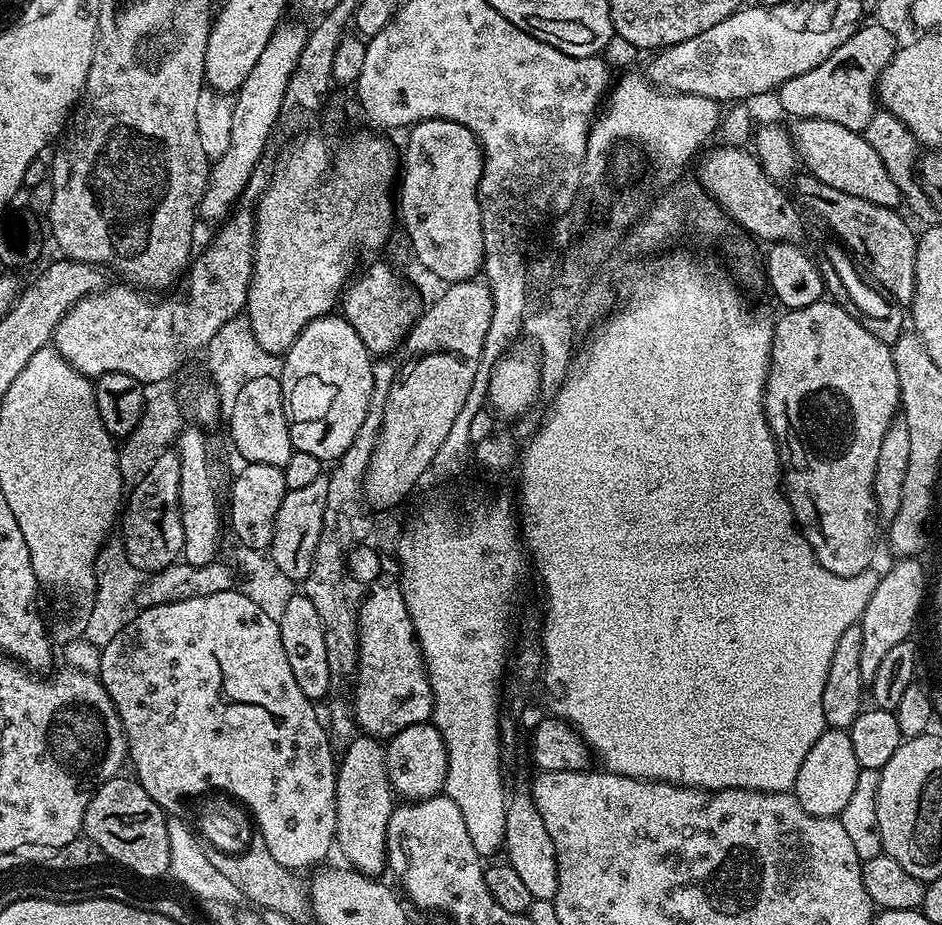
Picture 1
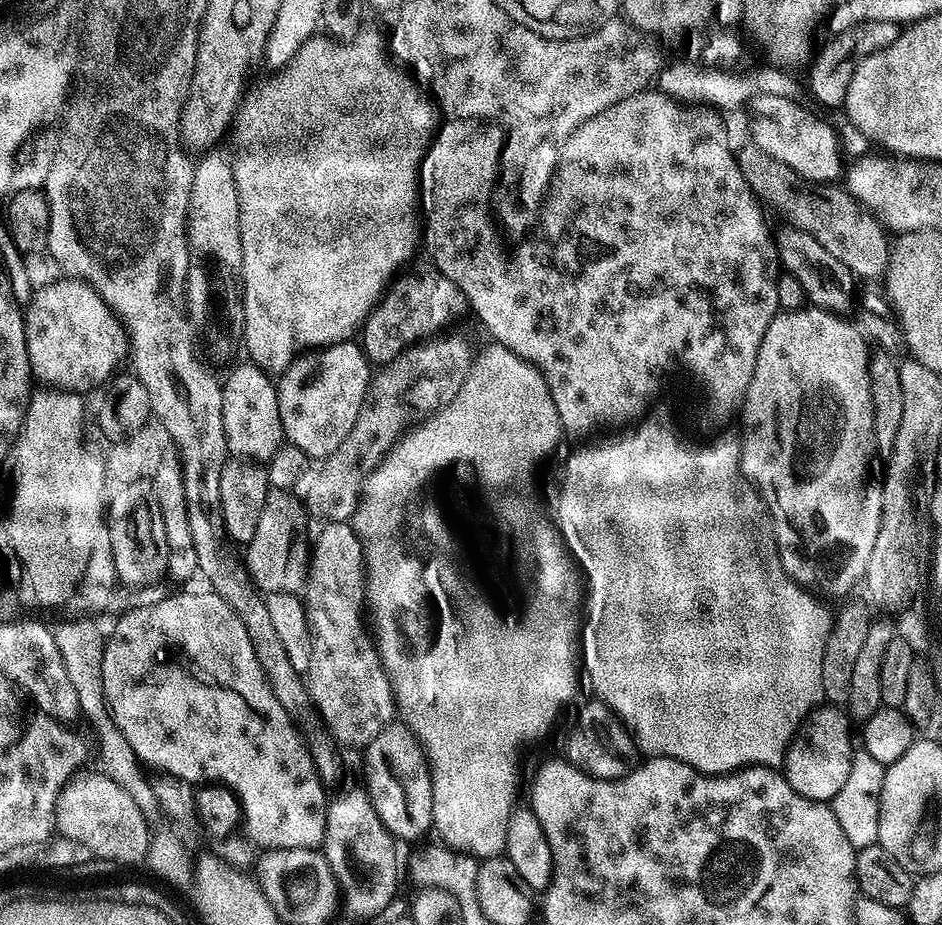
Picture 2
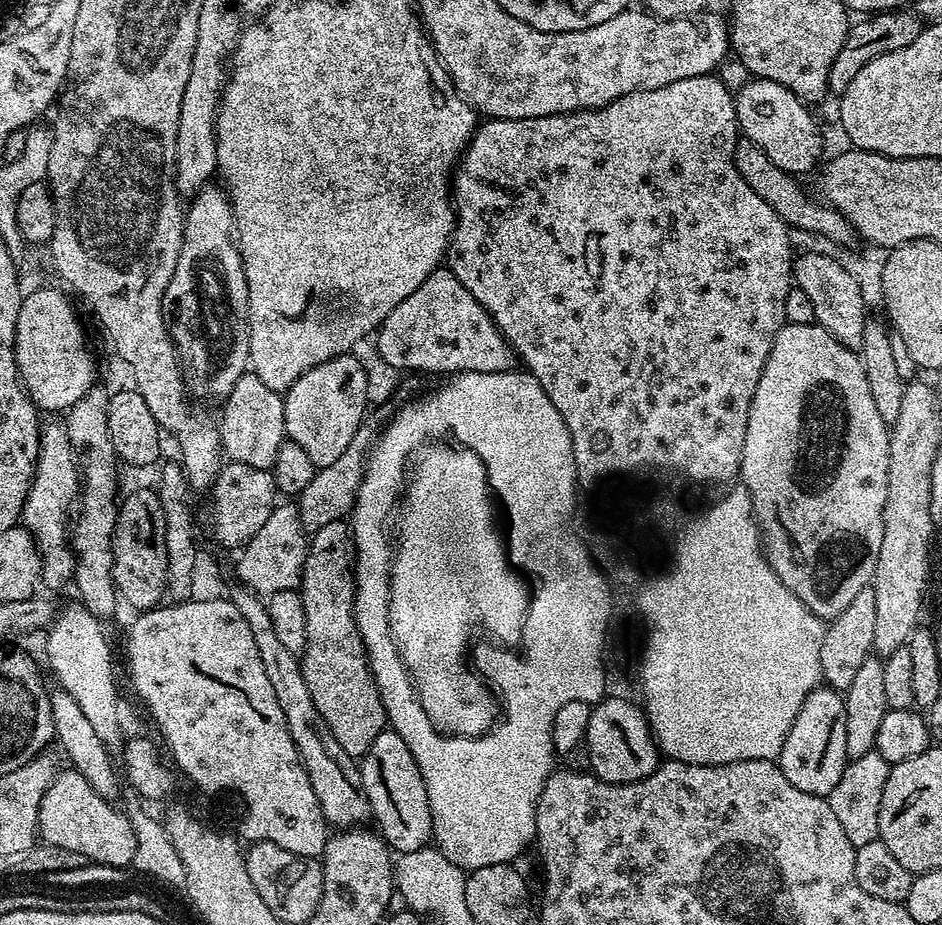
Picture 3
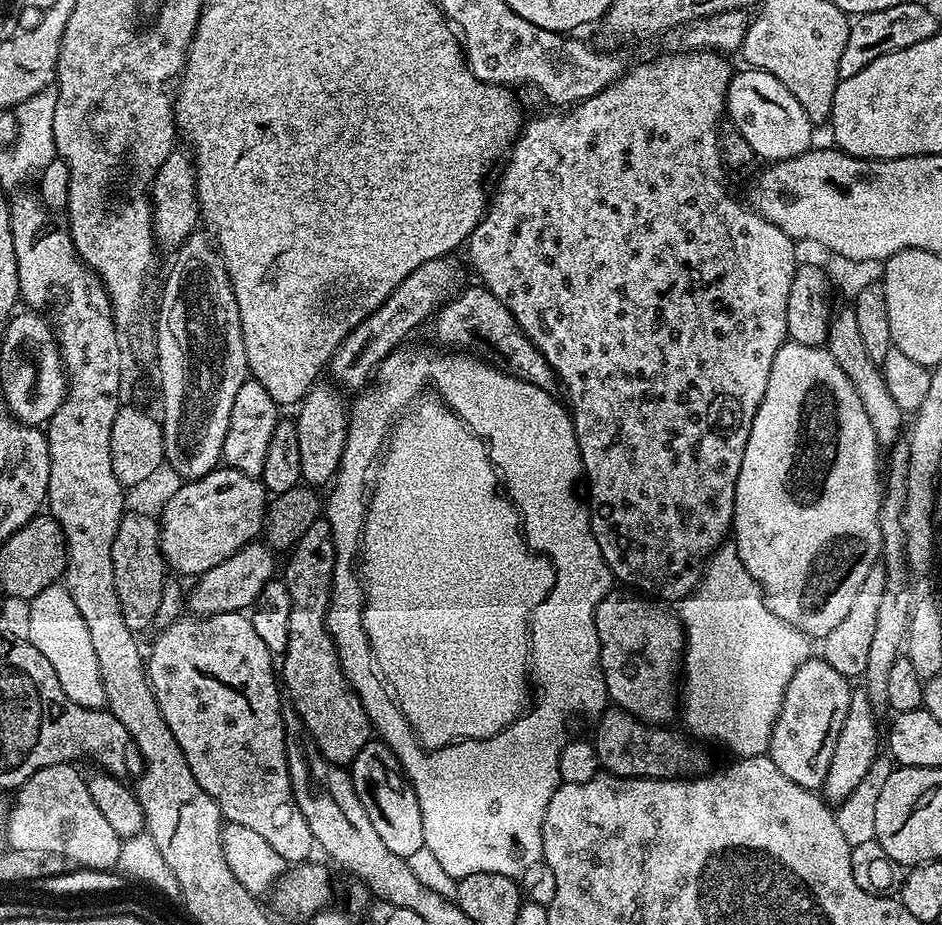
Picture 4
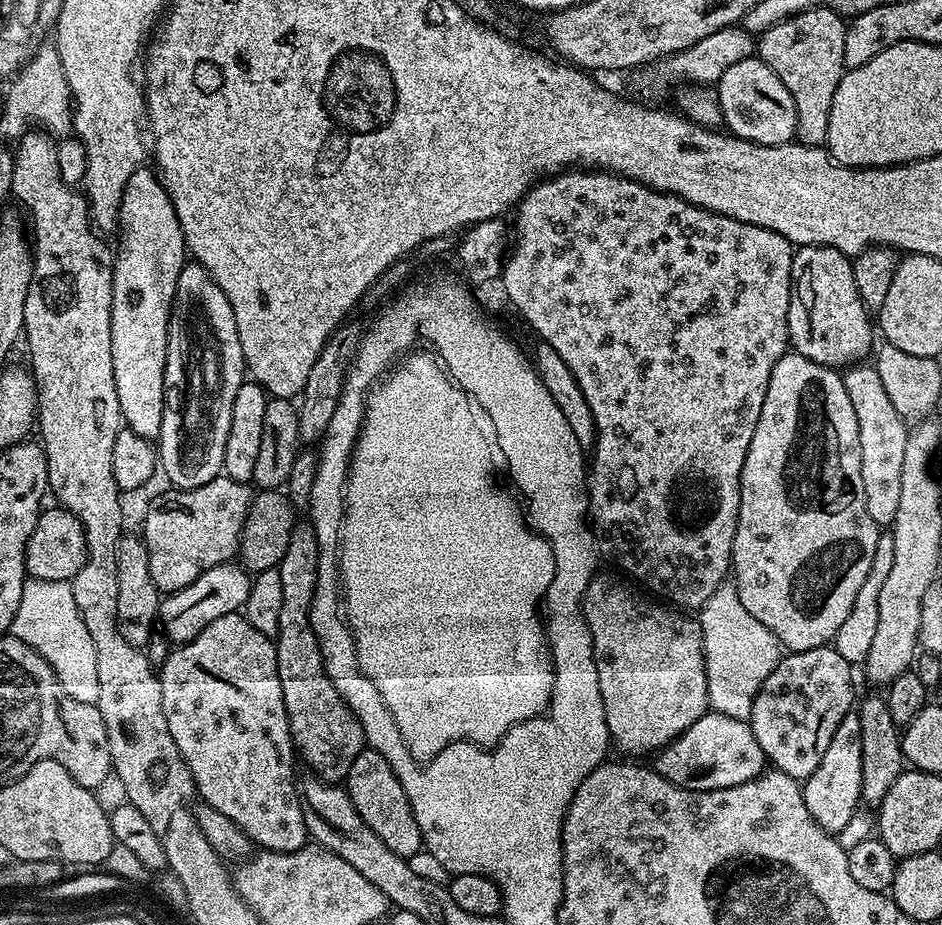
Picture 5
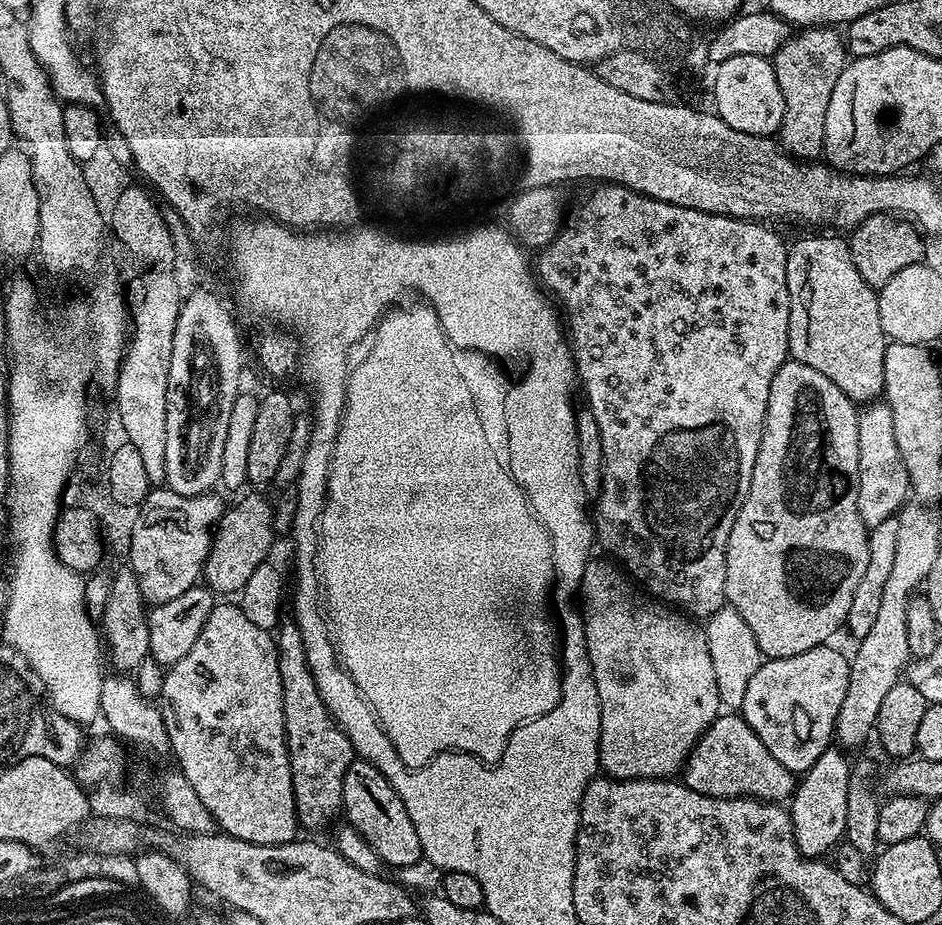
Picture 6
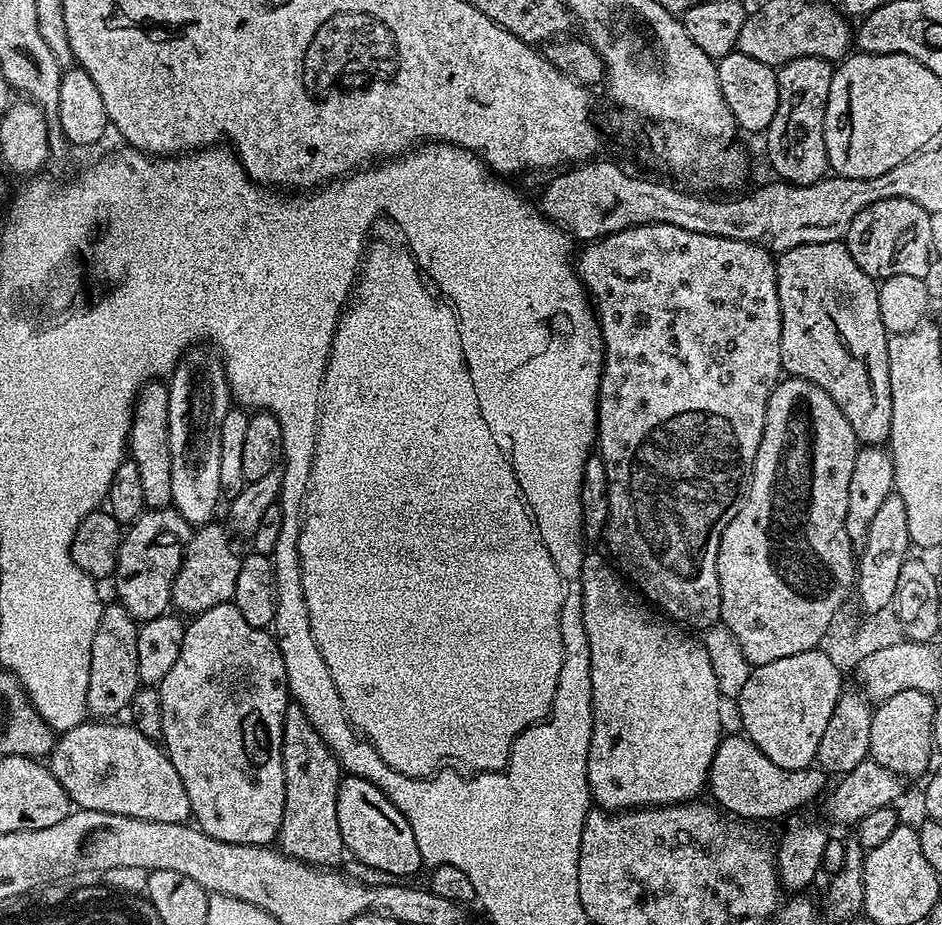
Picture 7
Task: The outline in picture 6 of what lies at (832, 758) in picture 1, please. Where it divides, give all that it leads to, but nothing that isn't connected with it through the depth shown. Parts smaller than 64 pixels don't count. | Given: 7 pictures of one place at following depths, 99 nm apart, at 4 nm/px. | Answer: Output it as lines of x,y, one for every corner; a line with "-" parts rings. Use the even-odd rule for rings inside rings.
819,644
814,650
806,650
790,658
765,659
760,668
754,670
754,678
750,678
750,686
746,686
746,698
739,709
750,730
762,738
762,746
766,746
766,750
770,750
770,754
774,754
774,758
794,774
807,772
834,740
838,710
842,710
842,698
846,698
850,660
832,647

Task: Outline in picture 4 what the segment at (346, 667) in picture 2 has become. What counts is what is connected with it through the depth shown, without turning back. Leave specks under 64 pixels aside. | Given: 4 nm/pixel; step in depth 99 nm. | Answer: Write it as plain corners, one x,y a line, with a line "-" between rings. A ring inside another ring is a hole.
321,518
310,522
306,534
298,538
298,542
292,545
287,556
288,565
285,568
283,565
282,579
286,590
290,590
290,642
286,642
286,650
282,653
282,660
284,660
282,686
286,691
287,699
288,696
292,699
289,700
291,707
295,708
296,713
302,718
304,731
311,736
320,753
331,764
348,766
354,758
358,758
358,750
362,750
362,746
366,746
368,741
373,739
374,729
370,718
366,718
366,710
358,694
352,689
342,670
336,647
326,626
326,610
330,602
334,570
334,542
328,521

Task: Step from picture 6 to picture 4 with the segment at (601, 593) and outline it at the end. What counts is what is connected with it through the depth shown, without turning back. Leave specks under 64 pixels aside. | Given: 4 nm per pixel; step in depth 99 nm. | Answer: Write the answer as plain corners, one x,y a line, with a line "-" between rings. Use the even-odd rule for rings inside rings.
628,590
620,591
624,592
608,592
598,602
595,612
600,665
608,699
617,709
629,712
636,719
660,726
668,722
664,720
670,719
672,711
678,708
678,696
672,693
672,683
678,680
678,665
684,651
684,626
679,615
672,613
671,616
663,603

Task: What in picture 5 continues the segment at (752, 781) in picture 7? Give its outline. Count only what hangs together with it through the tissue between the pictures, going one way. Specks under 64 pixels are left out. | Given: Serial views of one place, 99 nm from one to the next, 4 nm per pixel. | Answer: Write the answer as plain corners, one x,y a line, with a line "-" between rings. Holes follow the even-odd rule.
707,711
694,726
690,726
681,736
674,738
666,747
660,749
658,753
660,765
658,771
661,776
666,777
676,788
685,788
695,792
705,792
706,790
726,790
730,786
742,786
742,782
750,782
754,777
761,775
766,768
766,757
762,746
752,733
752,725
745,720
738,720
723,716
720,712

